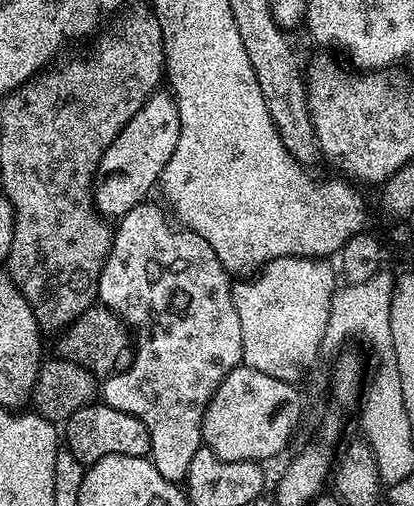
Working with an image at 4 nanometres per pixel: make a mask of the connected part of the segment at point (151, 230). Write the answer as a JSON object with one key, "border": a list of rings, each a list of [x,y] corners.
{"border":[[[136,205],[119,218],[117,225],[120,226],[115,226],[108,258],[96,281],[99,304],[115,313],[135,337],[132,366],[111,374],[105,385],[103,382],[102,401],[137,417],[148,428],[152,465],[162,479],[180,483],[188,476],[190,459],[194,459],[202,447],[200,428],[204,409],[222,379],[244,360],[242,323],[238,323],[238,311],[234,311],[232,302],[233,282],[218,255],[214,255],[214,247],[210,247],[202,235],[173,220],[169,210],[160,205]]]}

